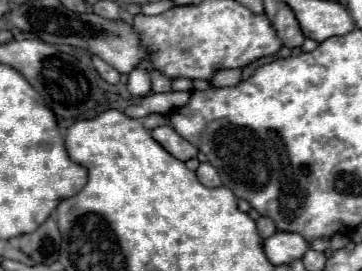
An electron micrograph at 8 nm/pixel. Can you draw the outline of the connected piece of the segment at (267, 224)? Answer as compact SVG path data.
M259 218L259 220L257 220L257 230L259 230L259 234L261 234L263 238L269 238L269 236L273 236L273 234L277 232L275 222L271 222L271 218Z

